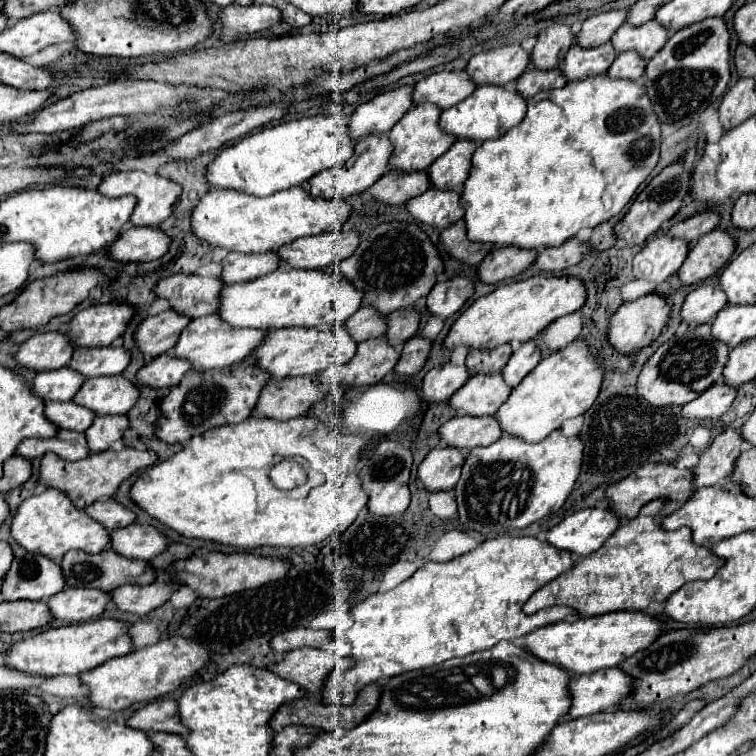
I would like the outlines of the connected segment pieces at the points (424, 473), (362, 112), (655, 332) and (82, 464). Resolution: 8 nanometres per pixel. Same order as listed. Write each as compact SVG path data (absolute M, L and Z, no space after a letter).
M446 444L436 446L418 466L418 480L430 492L450 490L456 486L466 454Z
M400 86L360 104L350 118L350 136L386 134L412 108L414 86Z
M646 294L640 296L632 302L624 302L618 312L610 318L610 326L608 326L608 338L610 342L616 346L618 352L630 356L636 350L650 346L662 332L662 328L668 324L670 320L670 312L672 312L672 300L668 296L660 296L660 294Z
M124 448L120 452L114 450L104 450L98 454L90 454L84 460L76 460L76 462L68 462L68 460L60 460L56 454L46 454L42 458L40 464L40 480L48 482L50 488L58 488L64 490L76 508L86 508L90 504L94 504L96 500L104 500L106 496L114 496L118 492L118 486L130 478L136 470L148 468L150 464L156 462L156 452L152 450L136 450L136 448Z

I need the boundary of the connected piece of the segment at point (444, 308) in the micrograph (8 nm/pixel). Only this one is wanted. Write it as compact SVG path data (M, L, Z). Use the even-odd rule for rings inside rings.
M456 276L446 282L438 282L426 296L428 310L434 316L450 318L456 314L474 294L474 280L466 276Z

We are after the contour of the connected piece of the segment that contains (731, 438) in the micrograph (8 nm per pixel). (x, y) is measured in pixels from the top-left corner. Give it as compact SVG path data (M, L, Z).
M724 430L722 434L714 436L712 444L700 454L698 464L692 468L694 474L694 486L714 486L722 478L728 478L734 462L744 448L744 438L734 430Z

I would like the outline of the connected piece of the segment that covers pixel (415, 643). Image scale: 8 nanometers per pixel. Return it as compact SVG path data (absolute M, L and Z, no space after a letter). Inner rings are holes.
M526 536L488 538L476 550L462 554L454 560L426 562L400 586L384 594L370 594L350 610L354 624L342 634L342 638L350 644L348 656L352 658L354 666L342 674L332 672L330 676L326 676L326 686L322 688L322 702L338 702L342 706L350 706L356 700L360 688L370 682L380 682L402 672L434 666L444 660L468 656L478 650L488 650L500 640L516 640L540 626L560 622L566 616L574 616L576 612L572 608L546 608L532 616L526 616L522 612L522 604L538 590L538 584L548 584L558 574L572 568L572 564L572 556L564 554L564 550ZM450 624L456 626L458 636L452 636Z

